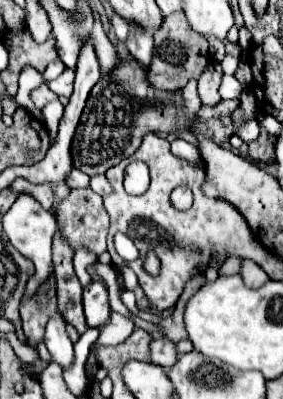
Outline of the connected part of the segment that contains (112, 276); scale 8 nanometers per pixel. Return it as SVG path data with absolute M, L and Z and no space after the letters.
M96 262L94 266L94 272L102 278L102 282L106 284L106 288L108 288L108 292L110 292L110 306L112 306L112 310L114 312L118 312L118 314L122 314L122 316L132 316L130 314L130 310L122 304L122 300L120 300L120 292L122 292L122 276L120 276L120 272L118 272L118 268L114 266L114 264L102 264L102 262Z

